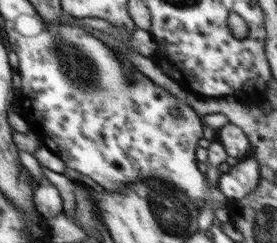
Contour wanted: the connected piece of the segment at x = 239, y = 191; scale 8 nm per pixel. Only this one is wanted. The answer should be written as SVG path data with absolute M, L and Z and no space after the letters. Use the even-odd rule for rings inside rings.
M254 151L241 158L237 165L225 174L221 173L217 188L223 192L228 201L246 198L251 192L258 188L260 183L259 167L254 157Z

